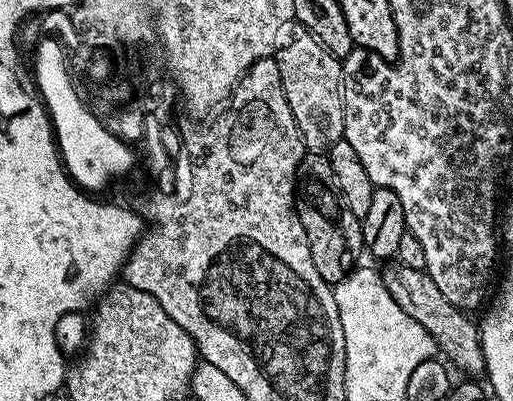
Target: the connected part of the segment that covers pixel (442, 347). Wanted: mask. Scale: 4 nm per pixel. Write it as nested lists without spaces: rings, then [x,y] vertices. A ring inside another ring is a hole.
[[[398,263],[391,264],[383,273],[383,281],[381,277],[381,285],[389,291],[393,303],[397,303],[397,307],[401,307],[401,311],[405,311],[409,319],[417,319],[417,323],[421,323],[425,331],[429,331],[429,335],[435,341],[436,350],[452,366],[455,364],[468,378],[482,378],[487,372],[487,364],[485,351],[481,347],[478,324],[474,320],[471,322],[467,318],[470,316],[464,310],[453,307],[453,303],[449,303],[449,299],[445,299],[441,291],[437,291],[437,283],[433,283],[426,269],[414,269]]]

